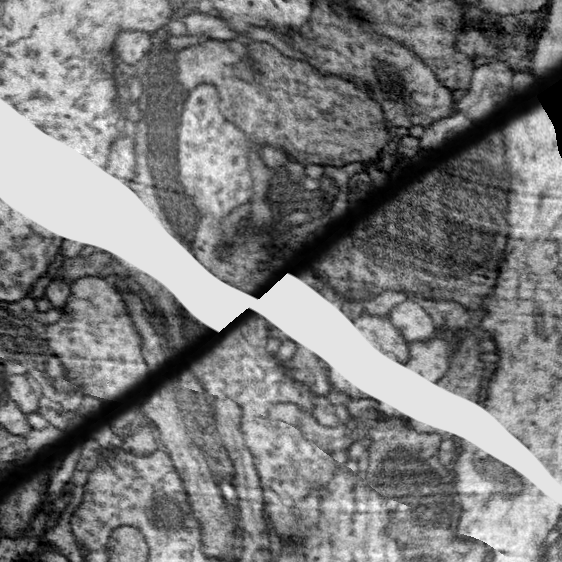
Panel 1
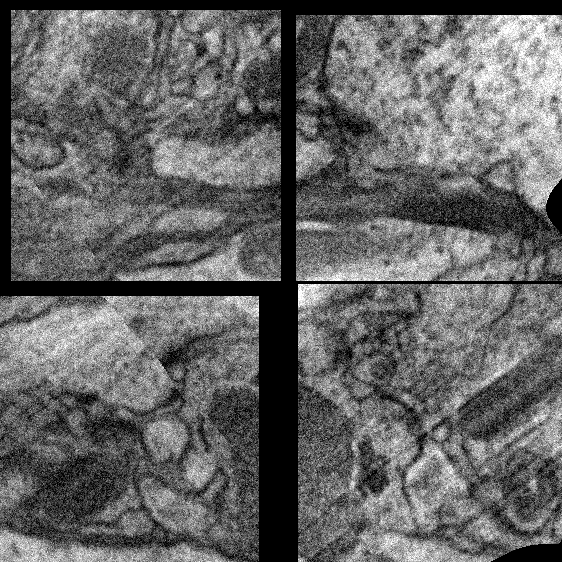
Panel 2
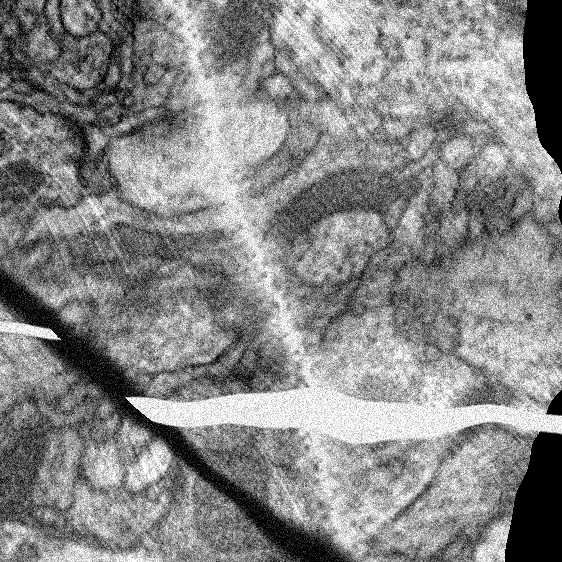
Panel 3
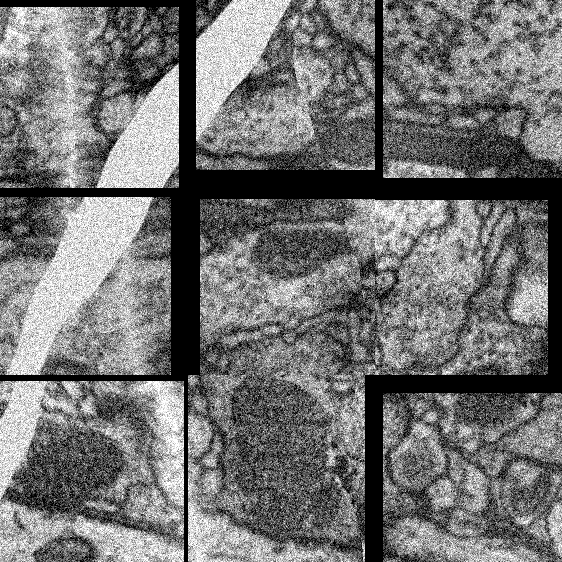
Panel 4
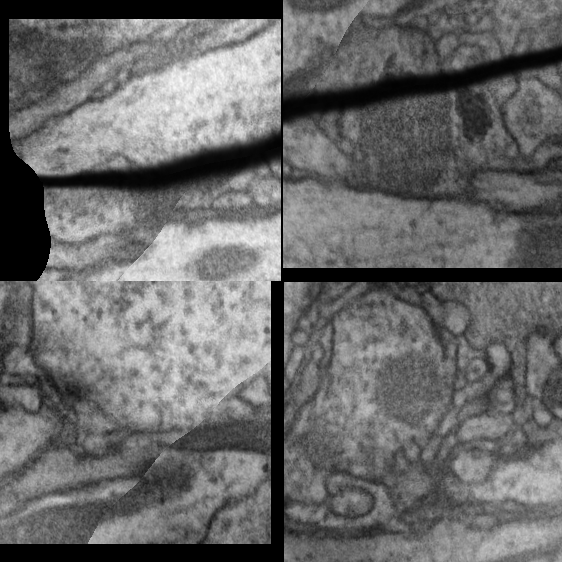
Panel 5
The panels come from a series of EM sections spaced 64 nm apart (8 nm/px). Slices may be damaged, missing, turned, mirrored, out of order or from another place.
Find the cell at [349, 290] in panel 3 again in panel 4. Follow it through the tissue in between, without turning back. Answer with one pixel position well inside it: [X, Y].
[384, 282]

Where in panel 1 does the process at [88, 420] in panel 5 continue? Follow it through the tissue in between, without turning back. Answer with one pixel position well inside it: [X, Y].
[122, 167]

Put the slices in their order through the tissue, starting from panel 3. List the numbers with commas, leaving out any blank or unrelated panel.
3, 1, 4, 2, 5

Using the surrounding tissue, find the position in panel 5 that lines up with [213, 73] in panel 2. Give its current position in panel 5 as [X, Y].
[506, 387]

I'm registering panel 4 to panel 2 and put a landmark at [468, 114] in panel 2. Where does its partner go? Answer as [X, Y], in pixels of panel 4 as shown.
[478, 61]

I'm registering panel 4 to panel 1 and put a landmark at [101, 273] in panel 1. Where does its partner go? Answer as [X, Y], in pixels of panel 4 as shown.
[340, 85]

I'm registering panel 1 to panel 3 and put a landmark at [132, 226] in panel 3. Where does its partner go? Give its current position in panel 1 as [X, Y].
[173, 391]

